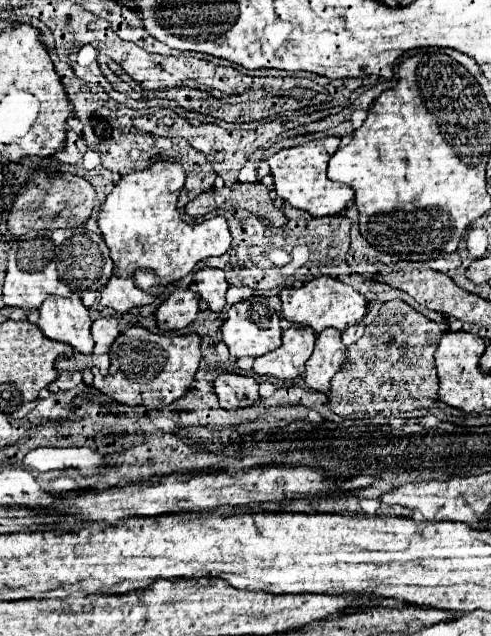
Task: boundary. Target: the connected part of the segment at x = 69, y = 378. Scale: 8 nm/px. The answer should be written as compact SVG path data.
M61 371L59 377L49 385L49 391L51 391L51 393L67 391L67 389L77 387L81 381L83 381L83 377L81 377L79 371Z

